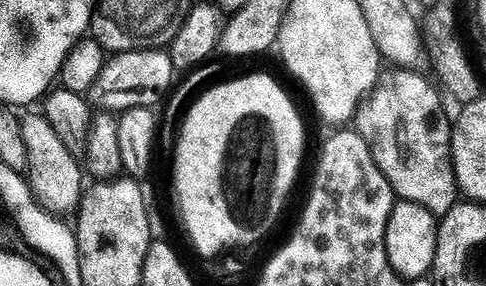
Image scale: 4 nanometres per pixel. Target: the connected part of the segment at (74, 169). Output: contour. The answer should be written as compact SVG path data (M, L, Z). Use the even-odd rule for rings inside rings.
M42 114L31 115L22 120L25 149L28 153L26 174L29 186L35 194L35 201L44 211L55 217L67 217L67 214L78 212L83 202L83 171L80 160L71 154L63 144L63 139L53 129L53 125Z

